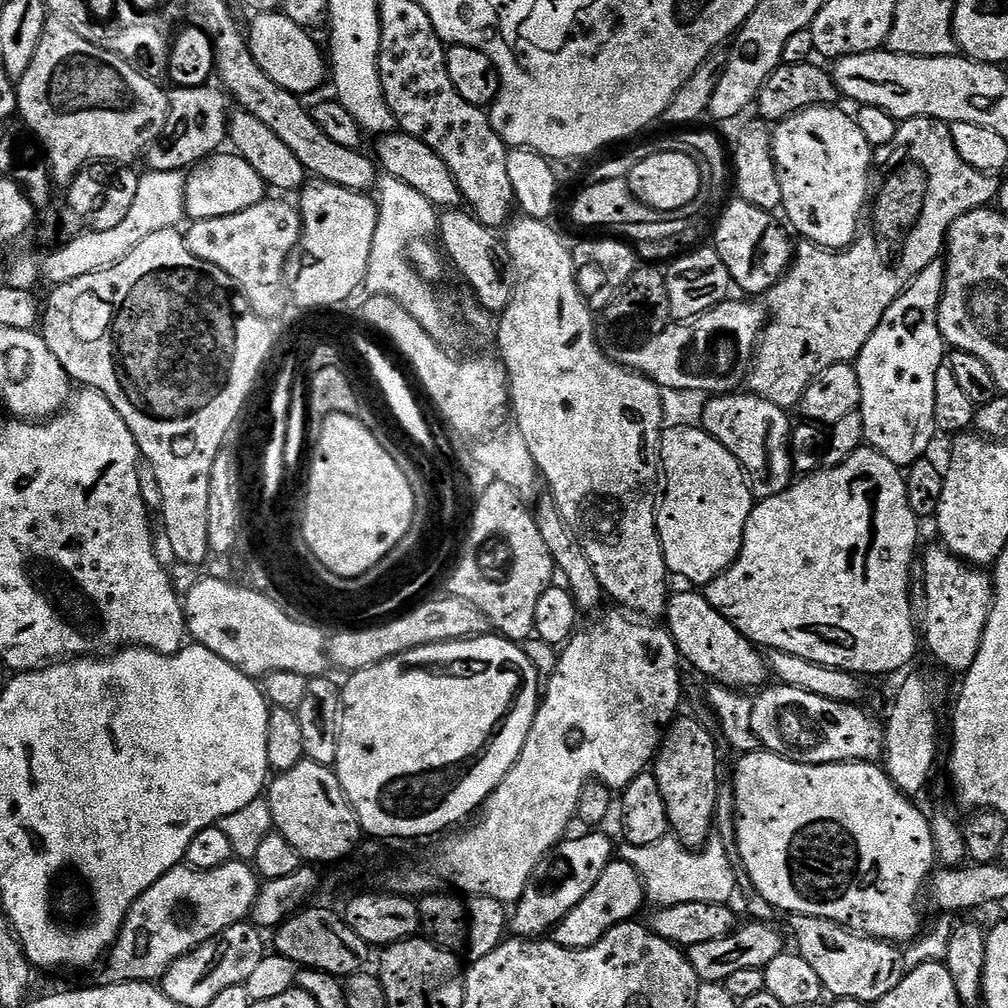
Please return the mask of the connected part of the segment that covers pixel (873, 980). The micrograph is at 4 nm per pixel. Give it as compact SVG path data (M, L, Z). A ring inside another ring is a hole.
M793 915L791 920L798 954L806 958L806 962L810 962L810 967L818 973L818 978L822 978L822 986L829 997L842 1000L854 998L872 1006L902 982L906 956L889 941L861 936L842 924L817 916Z

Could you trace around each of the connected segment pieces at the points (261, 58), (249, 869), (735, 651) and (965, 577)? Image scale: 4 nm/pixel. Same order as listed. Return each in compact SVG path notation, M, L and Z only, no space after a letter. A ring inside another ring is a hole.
M283 11L262 12L255 17L256 20L246 32L248 49L252 52L252 57L257 66L264 71L268 77L274 82L278 82L278 86L282 86L282 90L290 90L294 95L301 98L307 97L307 92L312 92L320 83L326 80L326 56L320 53L318 45L312 41L313 33L306 28L300 28L294 22L290 22L290 18L285 16Z
M236 858L214 870L187 866L171 868L138 898L138 902L134 902L134 906L130 906L122 930L103 961L103 983L159 981L178 958L190 954L202 942L210 942L210 938L222 934L231 924L245 923L251 917L260 885L253 865L239 864Z
M696 590L669 595L666 627L672 634L672 641L680 651L681 657L688 660L704 676L725 688L737 690L756 690L769 679L770 669L761 649L751 644L710 602Z
M935 546L923 553L924 612L922 608L922 640L932 656L944 668L963 674L978 658L984 631L992 613L994 580L987 571L977 570L953 556L947 548Z

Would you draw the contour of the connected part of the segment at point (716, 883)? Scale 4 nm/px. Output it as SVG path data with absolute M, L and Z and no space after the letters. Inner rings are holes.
M675 838L659 840L654 842L654 846L624 844L621 849L621 852L620 849L618 852L619 859L638 870L646 885L647 899L651 903L653 900L657 909L686 902L728 904L731 896L737 895L735 872L722 842L717 838L709 839L699 850L684 848Z

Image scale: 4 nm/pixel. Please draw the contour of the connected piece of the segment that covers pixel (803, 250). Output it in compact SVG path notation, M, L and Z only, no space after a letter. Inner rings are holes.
M919 116L913 120L903 121L897 127L894 148L895 150L904 152L904 157L901 158L900 165L885 178L884 185L880 188L880 193L877 196L875 193L874 204L876 200L876 209L873 210L872 216L876 219L876 236L861 235L859 238L853 240L849 248L837 251L835 254L826 254L825 249L817 248L814 244L801 243L801 248L799 245L795 249L792 267L788 269L779 284L774 285L766 293L766 301L768 300L766 308L770 313L770 319L767 321L766 327L758 341L754 359L750 364L750 371L746 376L747 391L751 395L760 396L766 402L774 402L774 406L778 406L779 408L792 410L799 405L804 392L810 386L810 382L814 382L814 378L818 374L822 374L822 370L830 370L830 366L834 366L835 364L852 364L856 357L859 356L862 346L866 346L866 342L870 342L870 334L874 334L874 330L878 330L878 322L882 322L886 310L890 310L892 303L911 286L914 278L918 278L918 274L922 274L922 270L926 270L926 266L935 264L941 259L942 253L945 251L948 243L948 231L952 229L952 224L958 222L958 218L962 218L962 214L973 212L979 208L989 207L999 197L1001 181L995 175L979 172L978 170L974 170L974 166L960 162L958 146L954 146L952 129L943 120L933 121L925 116Z

